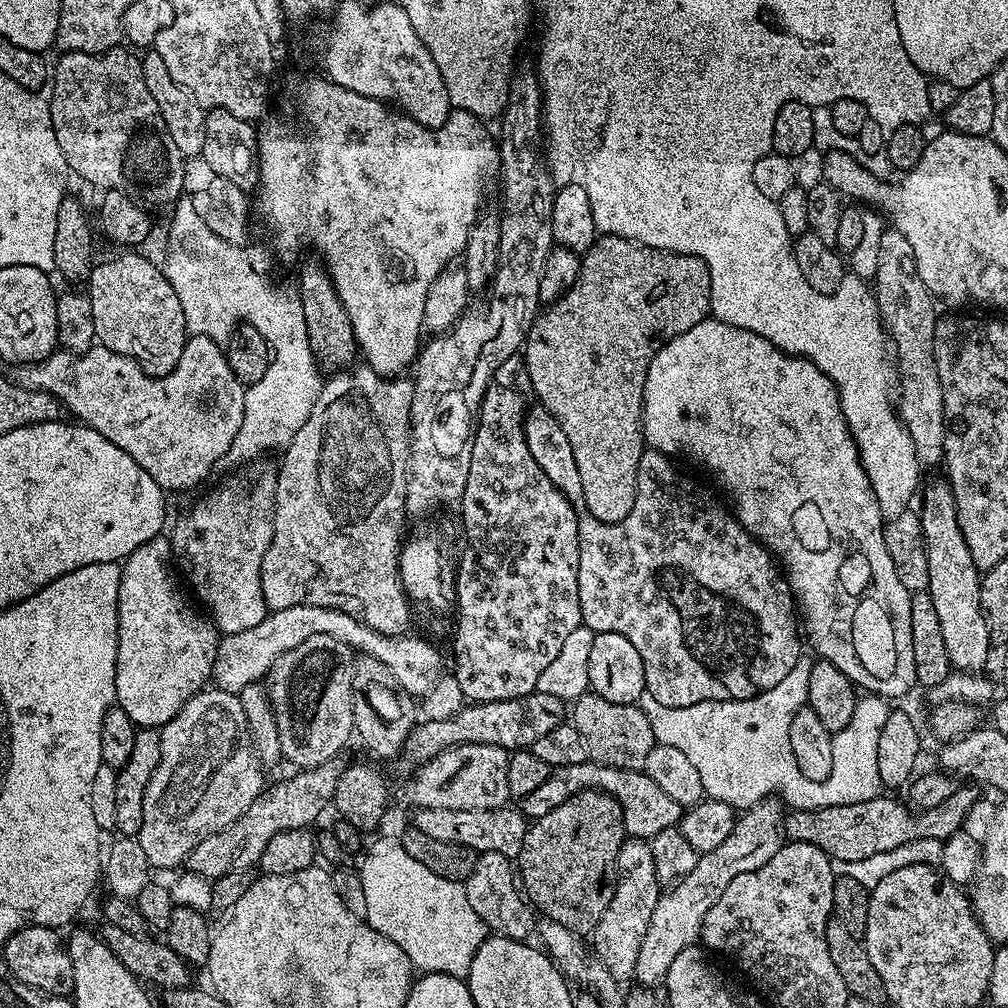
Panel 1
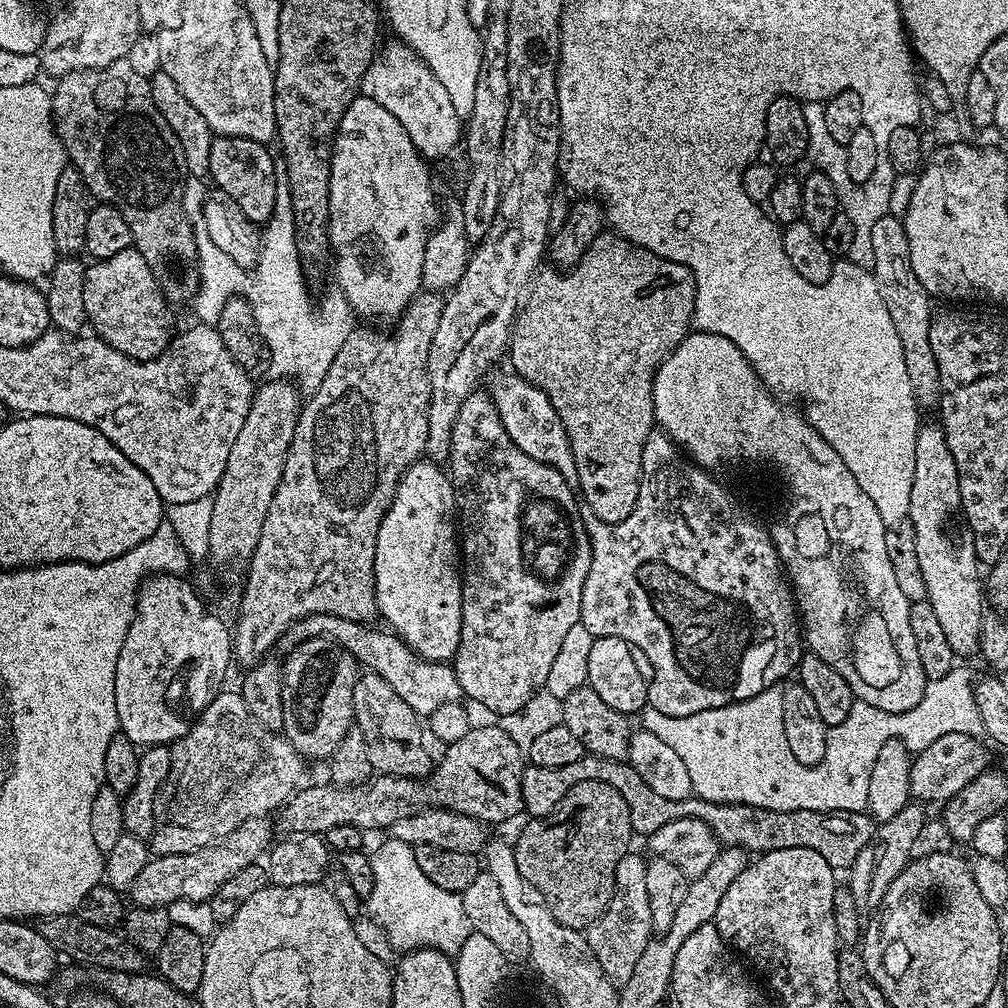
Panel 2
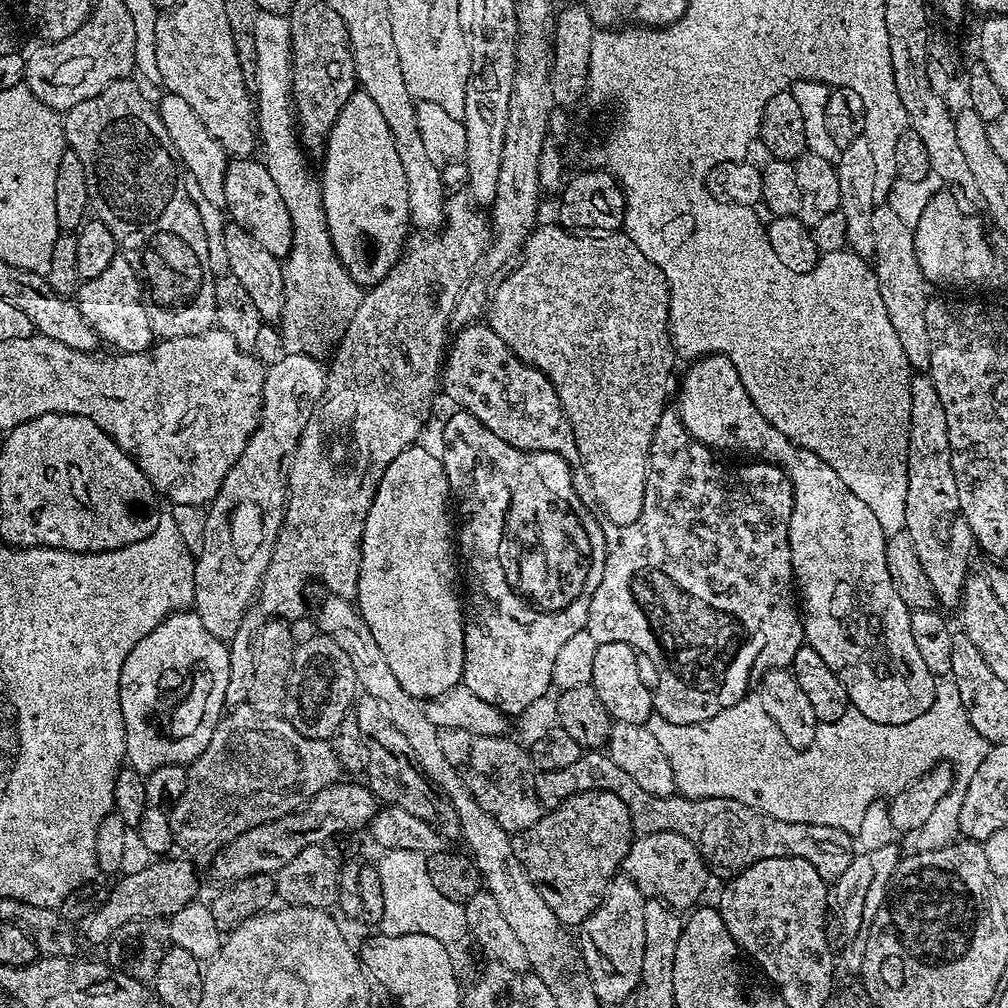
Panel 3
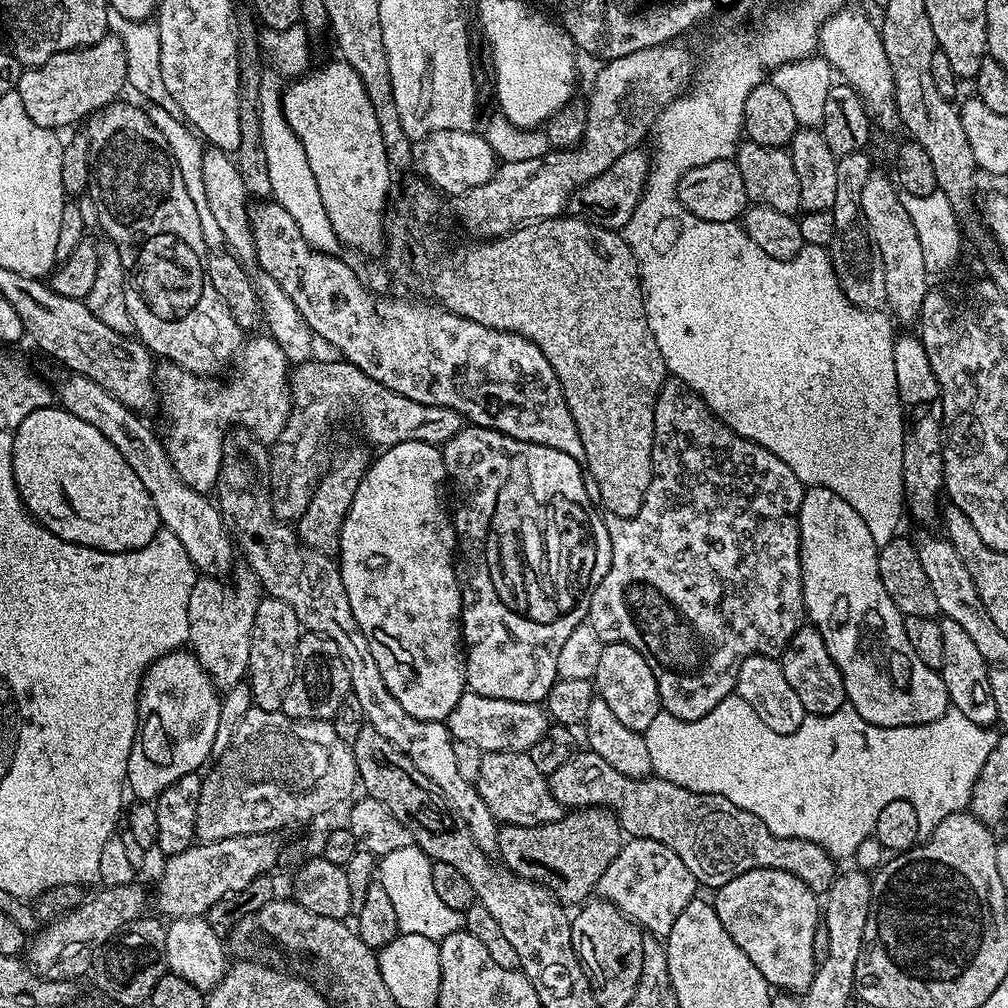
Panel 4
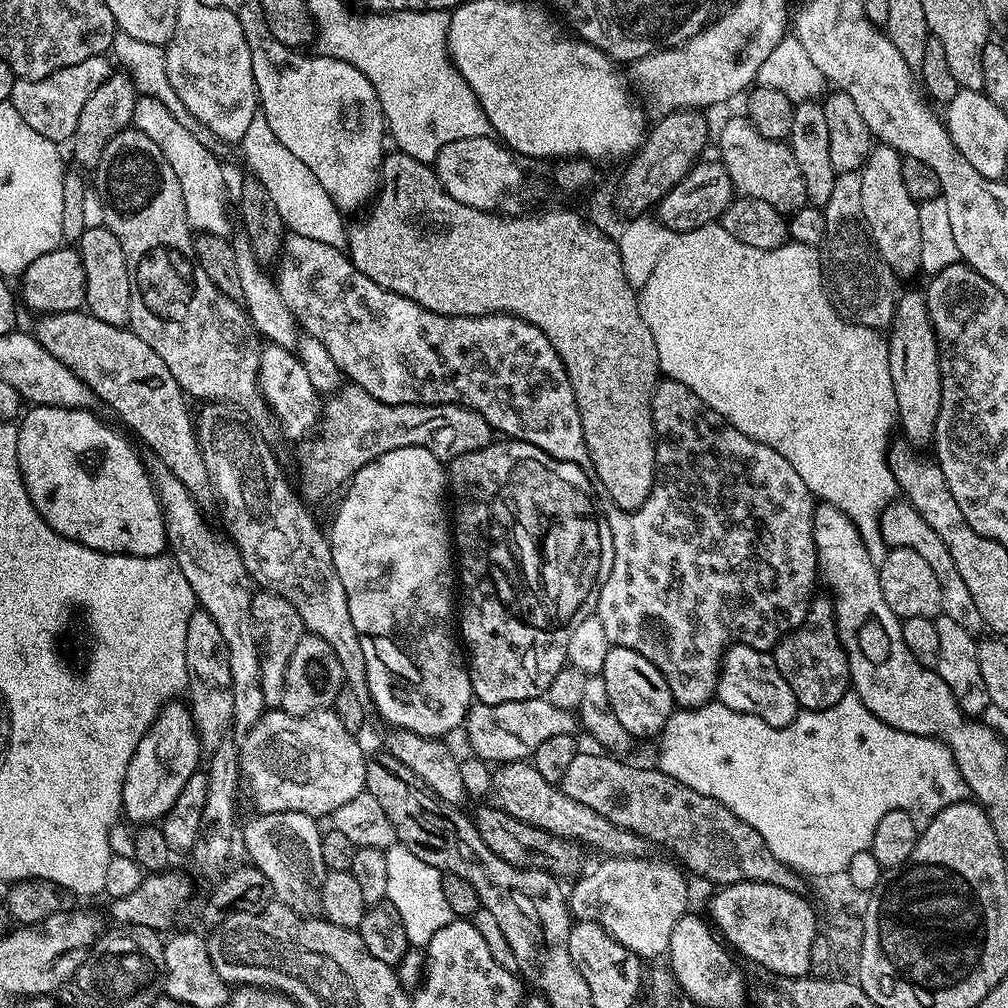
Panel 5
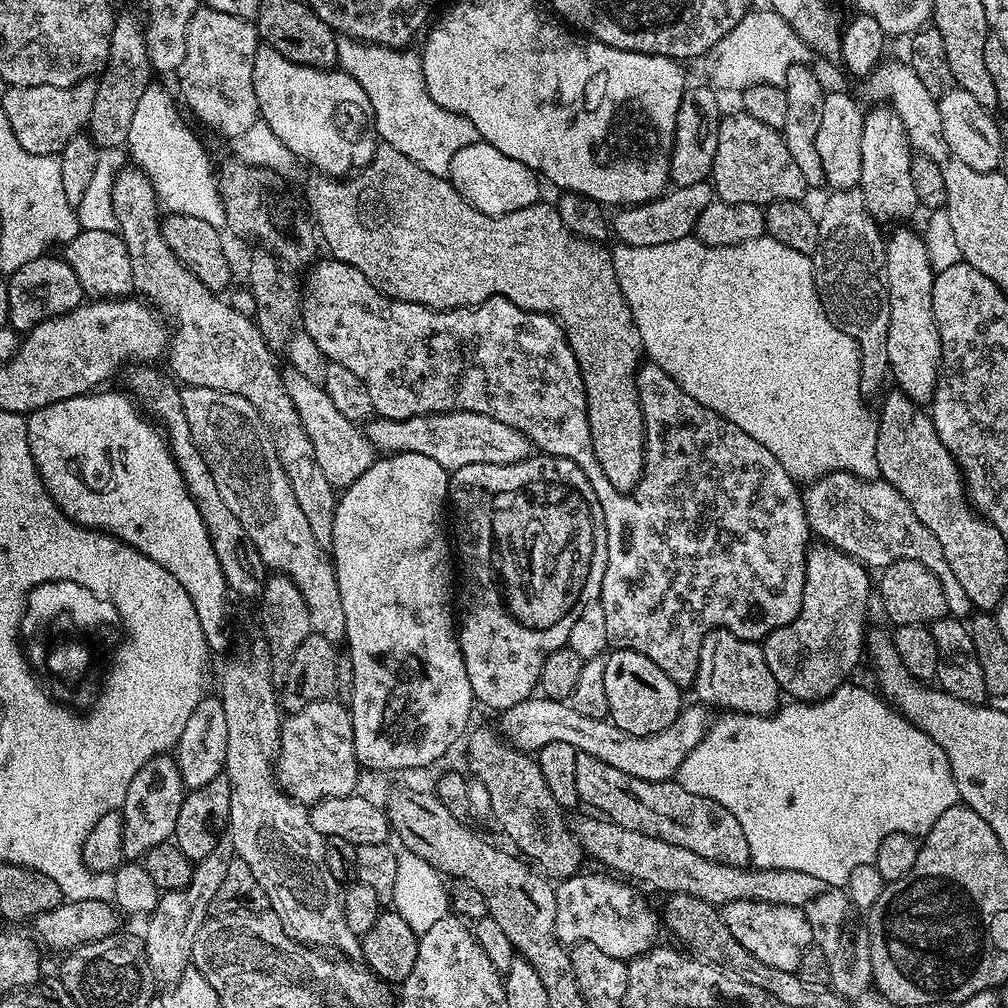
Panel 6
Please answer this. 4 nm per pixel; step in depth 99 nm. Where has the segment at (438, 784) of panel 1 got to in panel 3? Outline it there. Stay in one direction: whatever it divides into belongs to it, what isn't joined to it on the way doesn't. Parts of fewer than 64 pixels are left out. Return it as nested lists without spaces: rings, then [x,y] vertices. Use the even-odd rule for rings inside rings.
[[[478,736],[473,739],[470,758],[466,765],[466,779],[470,794],[509,834],[515,834],[534,826],[542,815],[540,799],[534,790],[536,769],[532,767],[532,754],[514,741],[503,736]],[[337,782],[318,790],[314,798],[306,801],[301,808],[286,814],[277,820],[262,822],[250,830],[246,830],[238,838],[228,841],[219,849],[220,852],[212,860],[212,876],[220,882],[231,882],[250,878],[254,874],[273,875],[286,862],[292,861],[295,856],[302,854],[306,846],[311,844],[323,845],[330,834],[350,832],[359,833],[359,828],[367,829],[378,811],[378,801],[372,789],[360,784],[344,784]]]

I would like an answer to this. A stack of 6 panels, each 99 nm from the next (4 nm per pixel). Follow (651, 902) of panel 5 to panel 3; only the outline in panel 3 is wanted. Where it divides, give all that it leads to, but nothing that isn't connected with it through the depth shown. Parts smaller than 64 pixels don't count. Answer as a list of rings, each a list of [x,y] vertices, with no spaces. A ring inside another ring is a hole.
[[[659,832],[649,836],[637,835],[633,839],[623,862],[622,872],[623,875],[629,876],[636,883],[638,890],[643,892],[645,897],[663,900],[673,910],[685,910],[684,908],[688,907],[688,909],[691,909],[697,903],[695,900],[703,894],[704,887],[708,884],[710,868],[709,865],[704,863],[704,857],[700,855],[696,845],[691,844],[685,836],[673,832]]]

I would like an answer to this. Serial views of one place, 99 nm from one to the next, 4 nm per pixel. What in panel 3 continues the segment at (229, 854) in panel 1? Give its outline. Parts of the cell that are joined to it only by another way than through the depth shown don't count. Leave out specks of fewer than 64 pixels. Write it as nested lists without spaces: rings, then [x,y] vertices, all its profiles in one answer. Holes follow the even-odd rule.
[[[156,858],[138,874],[121,875],[120,881],[110,888],[99,909],[87,917],[88,924],[82,928],[82,936],[92,944],[107,945],[126,922],[135,920],[163,920],[182,910],[182,906],[193,903],[197,899],[196,891],[200,888],[200,880],[196,877],[196,868],[188,860],[168,860],[172,858]]]

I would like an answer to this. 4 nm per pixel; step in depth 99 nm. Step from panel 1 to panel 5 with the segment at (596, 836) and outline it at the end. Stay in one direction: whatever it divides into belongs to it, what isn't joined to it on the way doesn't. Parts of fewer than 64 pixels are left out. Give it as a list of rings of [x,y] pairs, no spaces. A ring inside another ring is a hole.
[[[489,806],[478,809],[476,816],[474,815],[474,823],[482,842],[486,842],[486,846],[490,846],[490,850],[494,850],[494,854],[498,854],[502,862],[512,864],[515,868],[537,868],[557,878],[572,875],[575,877],[581,871],[581,849],[573,841],[563,840],[562,837],[550,834],[546,830],[530,826],[506,814],[501,808]]]

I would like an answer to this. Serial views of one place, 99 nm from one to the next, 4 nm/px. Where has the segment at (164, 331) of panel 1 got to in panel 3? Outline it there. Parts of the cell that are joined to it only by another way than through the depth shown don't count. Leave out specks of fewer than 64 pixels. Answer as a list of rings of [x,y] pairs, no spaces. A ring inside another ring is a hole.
[[[117,254],[114,262],[106,266],[96,278],[83,281],[74,293],[74,303],[90,322],[92,329],[96,331],[97,337],[109,344],[109,349],[117,353],[125,352],[144,352],[151,348],[154,343],[154,333],[150,326],[148,317],[148,304],[146,296],[142,291],[142,281],[136,275],[134,266],[122,254]],[[140,288],[141,292],[140,293]]]

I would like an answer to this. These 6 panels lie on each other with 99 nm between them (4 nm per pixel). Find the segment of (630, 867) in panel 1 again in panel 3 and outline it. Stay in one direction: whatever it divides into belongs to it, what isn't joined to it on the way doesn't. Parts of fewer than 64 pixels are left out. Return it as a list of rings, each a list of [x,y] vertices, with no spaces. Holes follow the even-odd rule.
[[[617,874],[606,886],[606,894],[600,899],[599,906],[579,925],[580,959],[601,1005],[619,1006],[640,987],[642,954],[646,950],[645,899],[629,876]]]

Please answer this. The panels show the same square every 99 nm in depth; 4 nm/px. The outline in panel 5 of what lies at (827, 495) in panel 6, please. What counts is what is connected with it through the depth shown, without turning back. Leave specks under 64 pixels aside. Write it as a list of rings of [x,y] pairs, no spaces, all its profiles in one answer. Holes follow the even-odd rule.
[[[893,502],[887,504],[880,516],[880,533],[885,544],[894,548],[909,548],[914,554],[922,554],[930,565],[930,570],[938,577],[938,586],[942,586],[943,615],[954,618],[962,630],[973,634],[980,634],[985,631],[982,622],[982,614],[978,614],[978,606],[974,606],[974,598],[970,598],[970,590],[966,582],[962,582],[962,574],[958,574],[958,566],[954,566],[954,558],[950,558],[950,550],[946,550],[946,542],[926,526],[926,518],[914,510],[914,506],[907,502]]]

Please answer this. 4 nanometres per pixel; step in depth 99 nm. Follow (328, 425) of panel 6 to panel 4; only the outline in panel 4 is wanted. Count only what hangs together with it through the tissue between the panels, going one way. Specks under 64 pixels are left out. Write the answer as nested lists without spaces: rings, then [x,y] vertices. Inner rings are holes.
[[[267,334],[256,336],[253,340],[252,337],[245,339],[236,366],[236,373],[229,380],[211,380],[211,375],[188,372],[169,362],[161,363],[154,372],[158,404],[161,409],[164,407],[164,416],[168,419],[168,437],[165,435],[162,440],[168,450],[168,458],[186,486],[205,494],[215,489],[216,479],[220,477],[224,438],[229,429],[233,426],[246,428],[261,444],[271,446],[288,425],[288,416],[292,412],[290,361],[277,340]]]

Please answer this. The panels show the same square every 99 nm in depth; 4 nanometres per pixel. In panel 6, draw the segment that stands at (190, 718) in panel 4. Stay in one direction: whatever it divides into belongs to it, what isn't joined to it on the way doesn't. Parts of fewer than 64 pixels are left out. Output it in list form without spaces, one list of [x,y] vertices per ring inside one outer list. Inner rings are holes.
[[[161,754],[154,757],[146,762],[146,766],[142,766],[142,770],[138,770],[138,774],[134,774],[134,782],[130,782],[130,790],[126,790],[122,809],[122,850],[125,861],[139,861],[150,850],[154,850],[154,846],[167,844],[175,837],[178,810],[182,810],[185,795],[186,786],[171,755]]]

